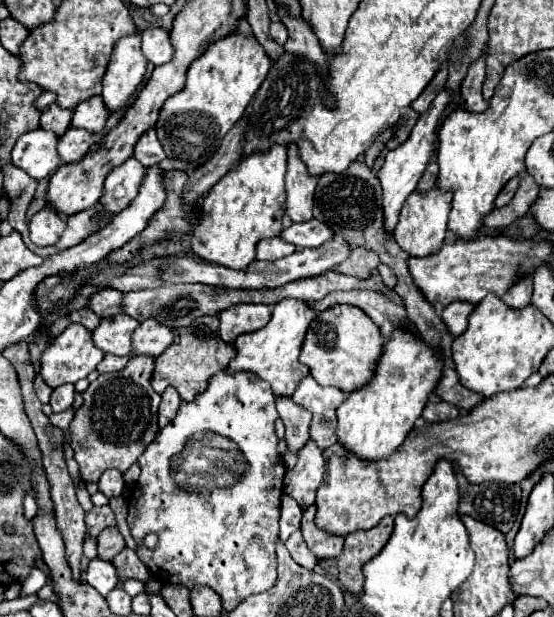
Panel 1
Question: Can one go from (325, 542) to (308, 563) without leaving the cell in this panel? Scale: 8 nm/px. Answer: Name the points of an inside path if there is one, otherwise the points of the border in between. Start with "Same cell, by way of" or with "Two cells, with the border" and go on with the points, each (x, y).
Two cells, with the border (300, 530), (302, 531), (307, 547), (317, 556), (318, 560)

